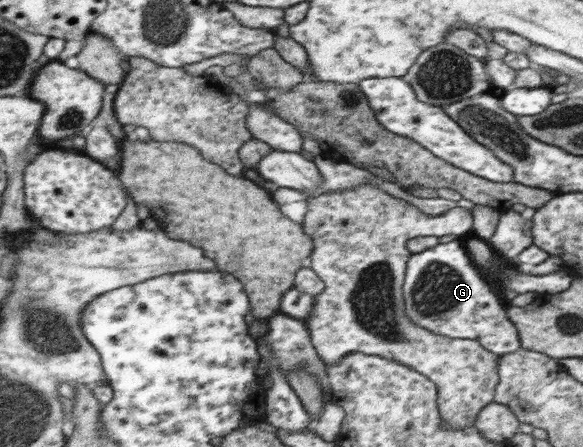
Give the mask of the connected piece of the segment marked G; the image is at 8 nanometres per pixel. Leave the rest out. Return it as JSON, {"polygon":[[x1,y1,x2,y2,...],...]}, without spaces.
{"polygon":[[461,239,438,243,408,258,402,286,405,313,413,323,433,335,449,339,471,339,498,356,512,353,519,347,516,326,511,325,501,301,477,275,467,253,457,241]]}

